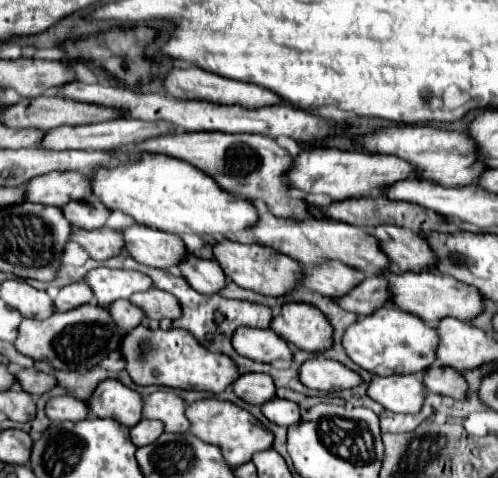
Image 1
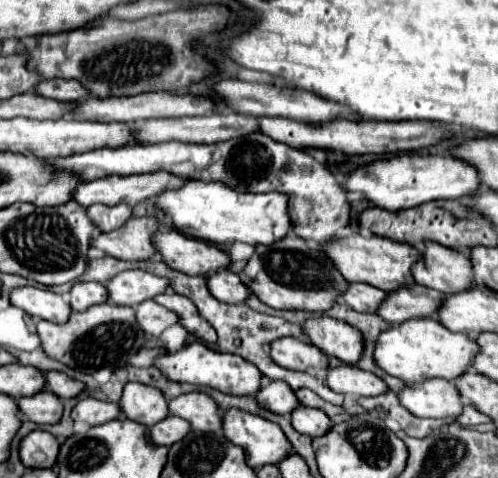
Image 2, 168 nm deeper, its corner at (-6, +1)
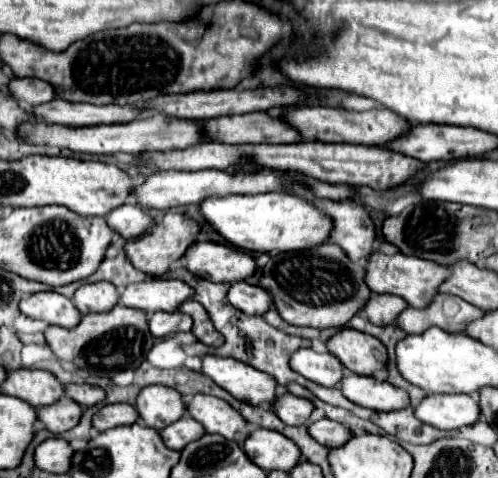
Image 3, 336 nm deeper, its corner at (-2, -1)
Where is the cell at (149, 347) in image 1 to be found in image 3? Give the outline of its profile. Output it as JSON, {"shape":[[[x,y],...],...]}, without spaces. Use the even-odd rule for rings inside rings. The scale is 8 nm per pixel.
{"shape":[[[207,354],[201,358],[199,372],[209,376],[217,386],[247,404],[271,404],[277,396],[277,382],[271,380],[271,376],[265,376],[263,372],[239,360]]]}

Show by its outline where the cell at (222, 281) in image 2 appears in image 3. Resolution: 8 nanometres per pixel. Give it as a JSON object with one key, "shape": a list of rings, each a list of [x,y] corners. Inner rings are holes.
{"shape":[[[233,282],[227,288],[227,300],[231,306],[245,314],[263,314],[271,306],[271,298],[259,286],[247,282]]]}

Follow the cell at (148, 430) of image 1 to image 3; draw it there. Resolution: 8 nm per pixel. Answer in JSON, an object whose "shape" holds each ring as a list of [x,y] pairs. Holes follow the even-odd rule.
{"shape":[[[183,416],[177,422],[165,426],[159,434],[161,434],[161,440],[167,448],[183,450],[191,440],[197,440],[205,432],[203,432],[203,426],[197,420],[193,420],[191,416]]]}

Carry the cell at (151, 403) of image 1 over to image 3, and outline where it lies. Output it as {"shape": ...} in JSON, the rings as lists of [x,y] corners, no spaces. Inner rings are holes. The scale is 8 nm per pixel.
{"shape":[[[195,394],[187,400],[187,414],[195,418],[205,428],[205,432],[221,434],[223,438],[237,444],[241,444],[249,434],[239,412],[235,412],[235,408],[231,408],[225,400],[215,396]]]}

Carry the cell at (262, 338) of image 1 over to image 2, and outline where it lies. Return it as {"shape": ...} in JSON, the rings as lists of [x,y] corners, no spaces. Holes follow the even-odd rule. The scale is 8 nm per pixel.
{"shape":[[[279,338],[271,344],[271,358],[283,368],[299,372],[309,368],[329,368],[327,354],[301,338]]]}

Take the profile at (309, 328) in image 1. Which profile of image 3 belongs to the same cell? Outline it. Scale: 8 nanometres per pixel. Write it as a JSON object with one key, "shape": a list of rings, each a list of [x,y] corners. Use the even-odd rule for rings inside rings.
{"shape":[[[341,328],[337,330],[329,340],[327,340],[327,350],[337,356],[341,360],[341,364],[345,368],[349,368],[355,374],[363,374],[363,376],[373,376],[377,370],[383,372],[385,370],[385,360],[387,360],[387,352],[383,348],[383,344],[379,340],[375,340],[369,334],[363,334],[359,330],[353,328]]]}

